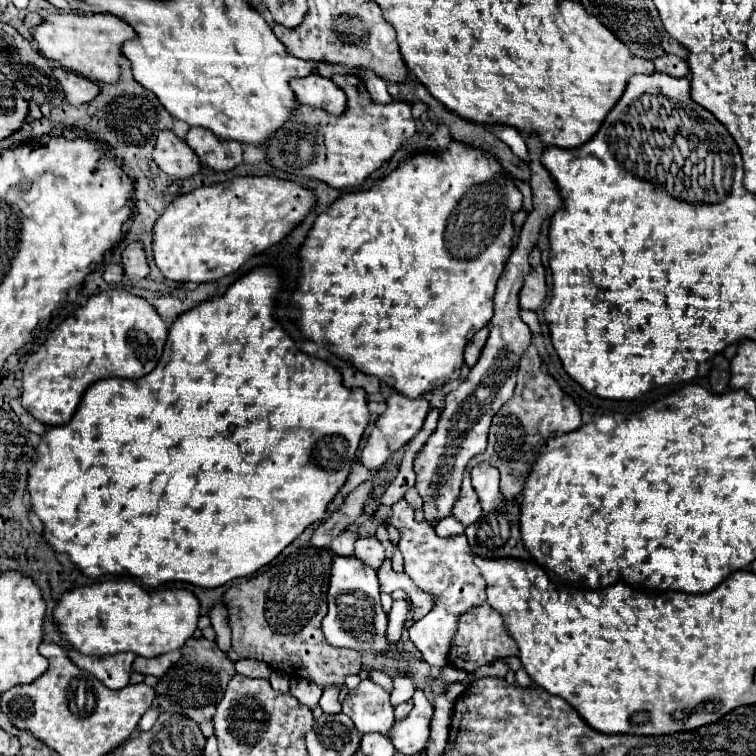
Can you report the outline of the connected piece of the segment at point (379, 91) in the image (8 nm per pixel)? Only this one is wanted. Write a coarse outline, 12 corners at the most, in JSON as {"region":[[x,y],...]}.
{"region":[[368,69],[360,71],[370,97],[380,105],[392,103],[386,83]]}

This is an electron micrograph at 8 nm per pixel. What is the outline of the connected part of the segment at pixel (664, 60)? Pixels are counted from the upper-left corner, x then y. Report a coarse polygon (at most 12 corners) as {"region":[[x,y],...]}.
{"region":[[676,55],[656,57],[656,71],[686,77],[688,65]]}

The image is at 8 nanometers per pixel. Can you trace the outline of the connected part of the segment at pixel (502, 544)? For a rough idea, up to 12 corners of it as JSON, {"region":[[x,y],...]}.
{"region":[[472,467],[484,513],[468,525],[472,553],[528,561],[520,507],[504,503],[498,469]]}

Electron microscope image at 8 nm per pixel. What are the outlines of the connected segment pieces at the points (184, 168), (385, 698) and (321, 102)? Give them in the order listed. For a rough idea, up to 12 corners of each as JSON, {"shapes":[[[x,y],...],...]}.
{"shapes":[[[160,131],[154,163],[178,179],[200,171],[196,153],[172,131]],[[370,679],[342,701],[360,733],[394,723],[390,693]],[[318,73],[290,79],[298,103],[340,115],[344,91]]]}

